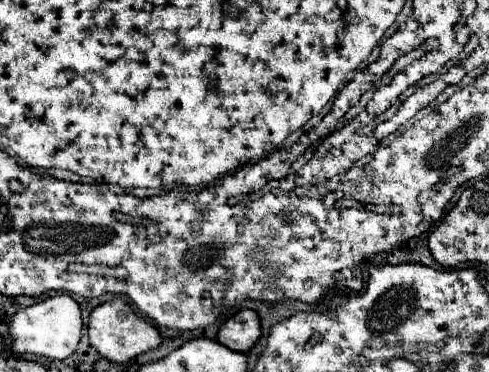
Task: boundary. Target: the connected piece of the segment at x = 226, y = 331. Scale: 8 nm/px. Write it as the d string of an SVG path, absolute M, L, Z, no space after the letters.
M240 310L218 330L218 342L236 352L248 352L260 338L260 318L254 310Z

